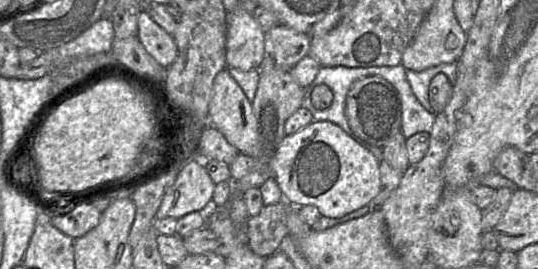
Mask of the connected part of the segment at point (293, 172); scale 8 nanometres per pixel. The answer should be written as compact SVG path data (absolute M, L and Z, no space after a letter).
M313 121L295 134L285 136L272 160L272 171L287 202L297 207L316 206L328 218L341 218L369 205L381 189L380 162L330 121Z

